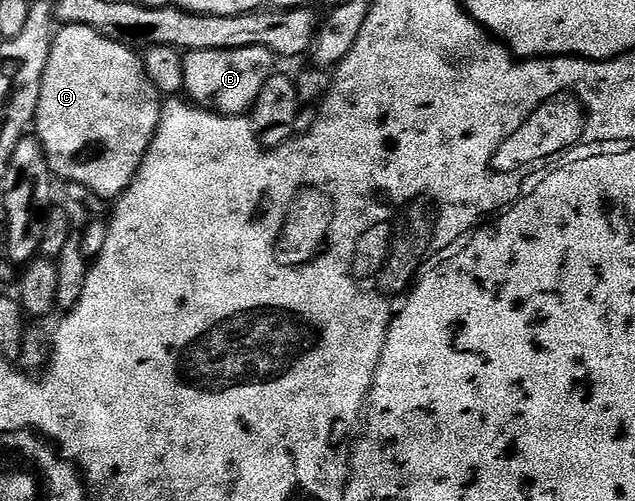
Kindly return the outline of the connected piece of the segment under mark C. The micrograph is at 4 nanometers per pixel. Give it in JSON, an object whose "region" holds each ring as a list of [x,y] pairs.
{"region":[[[60,26],[42,76],[34,134],[40,139],[48,167],[64,182],[86,184],[106,200],[115,200],[130,188],[160,123],[162,95],[150,84],[141,55],[89,26]]]}

